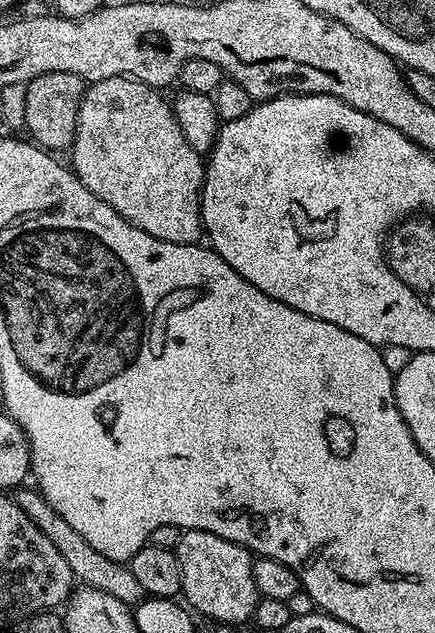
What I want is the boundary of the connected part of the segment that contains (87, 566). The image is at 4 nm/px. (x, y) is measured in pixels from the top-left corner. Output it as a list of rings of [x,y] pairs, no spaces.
[[[22,488],[17,491],[18,506],[24,508],[28,520],[32,520],[32,524],[36,524],[40,528],[40,532],[44,532],[44,536],[48,536],[48,540],[52,540],[56,552],[60,552],[60,556],[64,556],[64,560],[68,560],[68,568],[72,568],[75,579],[83,587],[99,590],[108,596],[116,596],[116,600],[120,600],[131,608],[147,597],[144,588],[140,588],[136,576],[132,576],[127,563],[108,560],[108,556],[96,552],[96,548],[92,548],[92,544],[88,544],[88,540],[84,540],[84,536],[80,536],[80,532],[76,532],[76,528],[71,528],[68,520],[64,520],[60,516],[60,512],[56,512],[56,508],[52,508],[52,504],[48,504],[48,500],[43,496],[41,490],[26,489]]]

